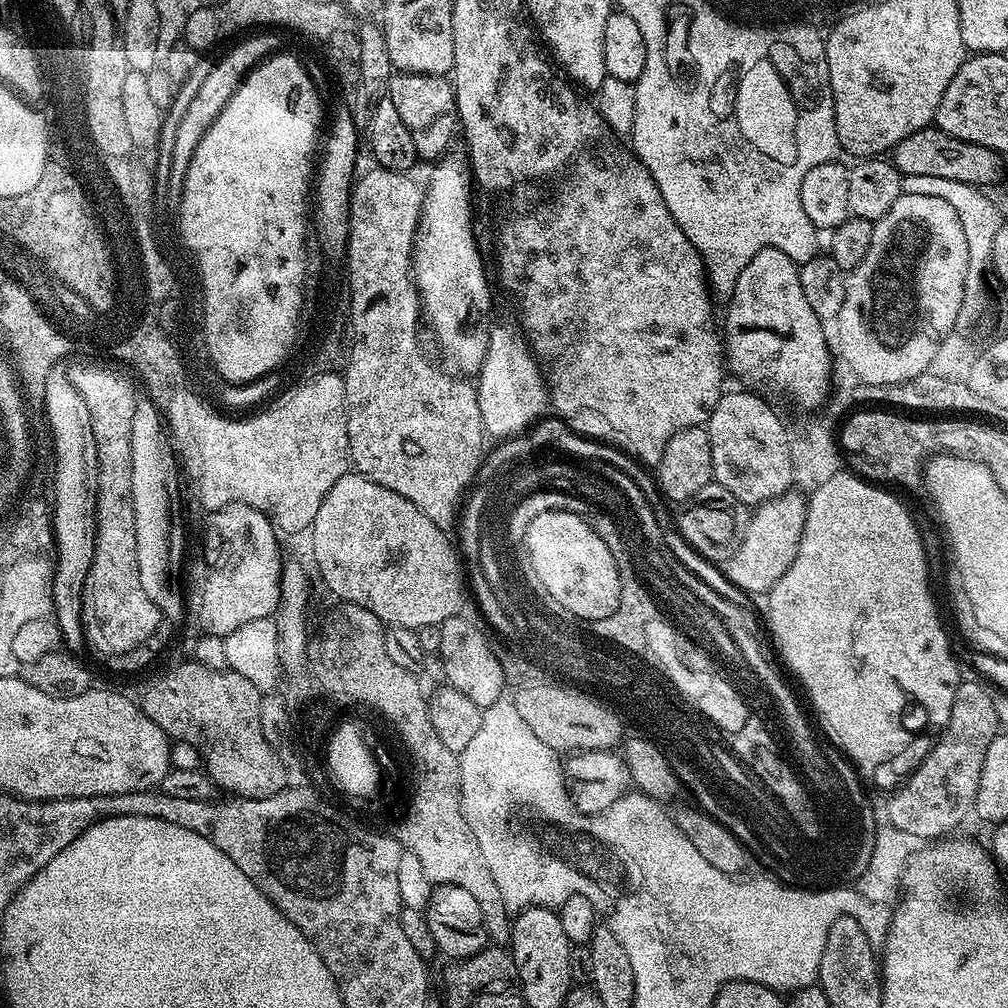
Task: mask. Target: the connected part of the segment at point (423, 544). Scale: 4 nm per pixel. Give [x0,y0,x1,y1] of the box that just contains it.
[310,470,466,628]

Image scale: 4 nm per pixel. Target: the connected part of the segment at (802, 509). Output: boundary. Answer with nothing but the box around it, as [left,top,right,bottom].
[723,490,807,594]

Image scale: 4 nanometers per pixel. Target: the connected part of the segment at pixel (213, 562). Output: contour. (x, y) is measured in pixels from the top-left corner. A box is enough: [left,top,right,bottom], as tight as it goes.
[198,504,284,637]

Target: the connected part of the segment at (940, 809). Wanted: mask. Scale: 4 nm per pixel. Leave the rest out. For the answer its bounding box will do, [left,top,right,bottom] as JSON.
[888,679,1001,842]

